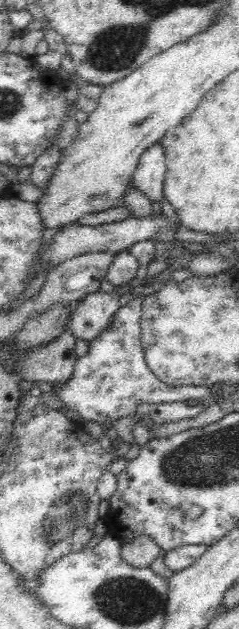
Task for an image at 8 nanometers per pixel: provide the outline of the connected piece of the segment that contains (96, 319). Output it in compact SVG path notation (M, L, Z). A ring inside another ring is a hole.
M96 290L79 299L78 307L68 320L69 329L78 340L92 342L108 330L120 308L114 292Z

